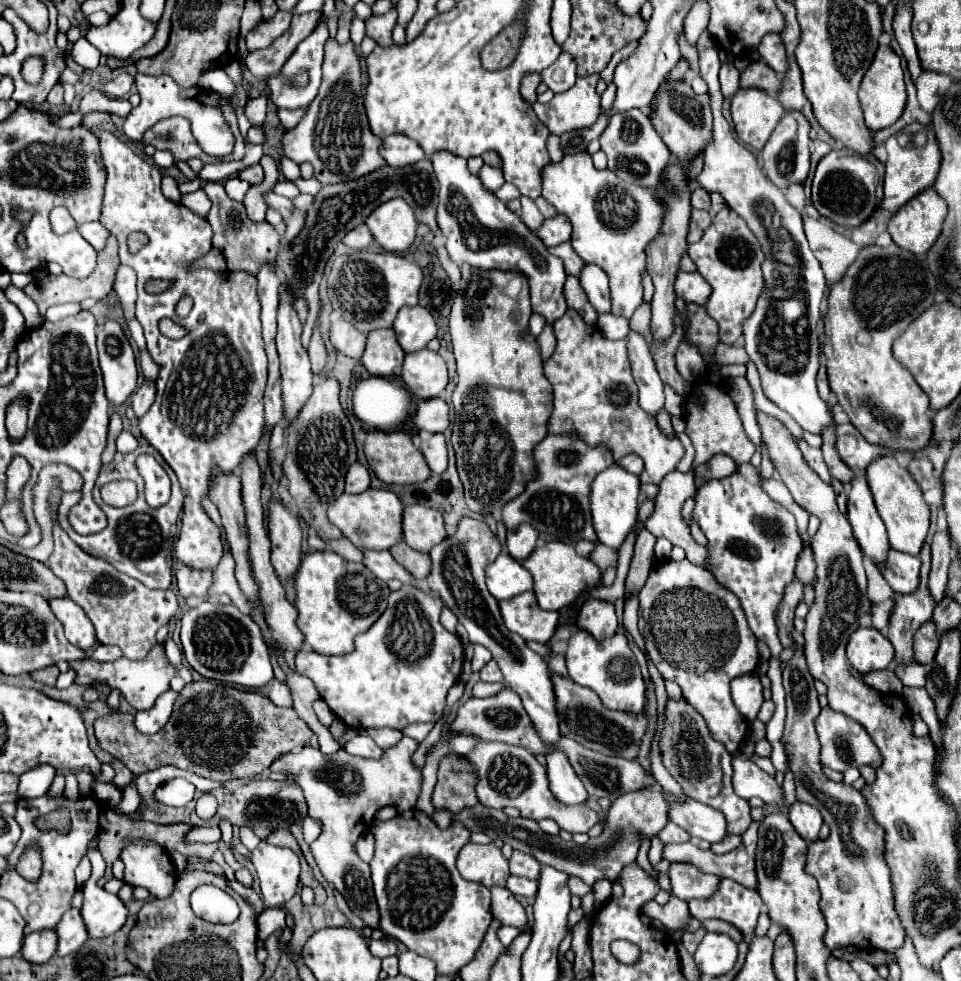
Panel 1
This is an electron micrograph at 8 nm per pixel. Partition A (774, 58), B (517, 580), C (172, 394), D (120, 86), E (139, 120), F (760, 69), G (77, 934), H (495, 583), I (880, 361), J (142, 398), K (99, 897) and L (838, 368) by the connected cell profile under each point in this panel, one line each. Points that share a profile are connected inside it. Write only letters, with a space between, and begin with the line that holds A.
A
B H
C
D
E
F
G
I L
J
K

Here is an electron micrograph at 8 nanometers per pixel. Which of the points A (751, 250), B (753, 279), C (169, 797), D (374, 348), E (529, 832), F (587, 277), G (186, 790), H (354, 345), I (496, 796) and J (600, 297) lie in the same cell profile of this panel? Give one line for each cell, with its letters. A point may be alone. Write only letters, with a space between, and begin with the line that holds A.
A B
C G
D
E
F J
H
I

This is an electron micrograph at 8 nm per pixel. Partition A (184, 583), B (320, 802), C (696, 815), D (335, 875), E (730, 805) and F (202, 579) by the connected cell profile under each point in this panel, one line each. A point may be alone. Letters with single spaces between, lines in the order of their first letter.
A F
B D
C
E

